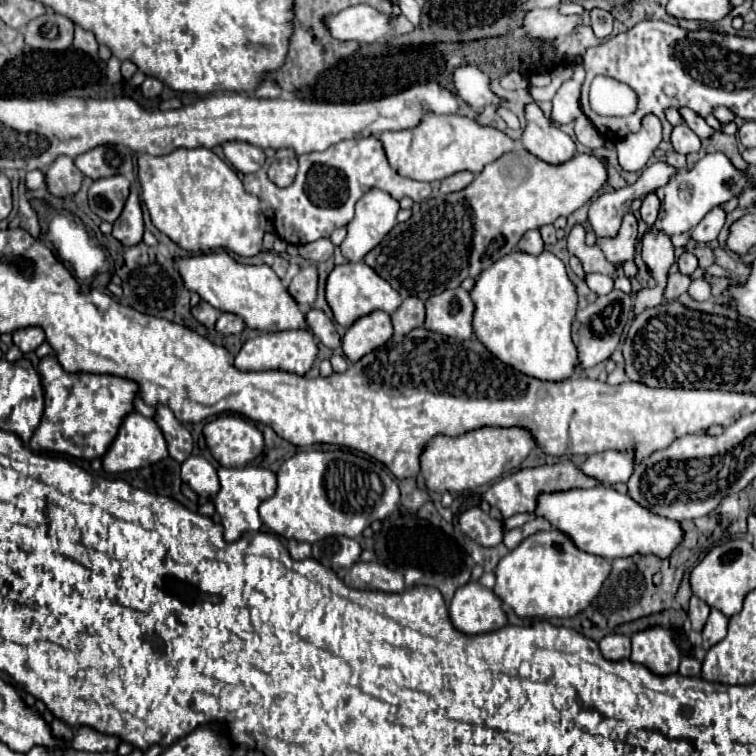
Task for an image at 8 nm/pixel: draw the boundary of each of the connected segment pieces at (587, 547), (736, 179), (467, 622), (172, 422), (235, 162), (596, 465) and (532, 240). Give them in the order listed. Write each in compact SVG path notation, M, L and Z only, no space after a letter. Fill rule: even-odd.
M603 485L593 489L543 493L539 497L535 515L545 517L551 525L557 525L557 529L567 533L581 551L605 559L633 557L633 555L669 557L673 549L679 545L679 541L683 541L683 533L685 533L679 521L659 517L645 507L641 507L629 495L621 495L615 489ZM555 517L563 517L563 519L555 519Z
M707 153L691 171L679 171L671 177L665 187L655 189L661 199L661 211L653 225L655 231L663 231L665 235L681 235L691 231L713 207L737 197L747 187L747 179L743 171L737 171L731 161L723 153Z
M475 581L455 591L449 603L449 617L455 629L465 635L497 631L507 625L499 597Z
M165 405L155 407L155 417L153 419L155 419L155 423L159 425L159 429L165 435L171 457L177 459L179 463L183 463L191 455L191 449L193 449L191 433L173 417L171 409L167 409Z
M239 141L225 143L223 153L225 153L227 161L241 173L253 173L253 171L261 169L261 165L265 163L263 149L249 145L249 143L239 143Z
M635 449L627 451L603 451L587 457L587 461L581 465L581 469L597 477L603 483L613 481L629 481L633 469L635 469Z
M537 229L533 231L527 231L523 235L523 239L517 243L517 249L523 251L523 253L531 253L531 255L539 255L543 251L543 239L539 235Z

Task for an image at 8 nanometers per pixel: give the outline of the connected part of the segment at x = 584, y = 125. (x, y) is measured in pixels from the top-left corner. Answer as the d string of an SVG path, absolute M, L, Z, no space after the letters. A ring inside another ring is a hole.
M581 115L577 121L575 121L575 135L579 139L579 143L583 143L585 147L589 149L597 149L597 147L603 147L605 139L599 135L599 131L591 125L591 121Z

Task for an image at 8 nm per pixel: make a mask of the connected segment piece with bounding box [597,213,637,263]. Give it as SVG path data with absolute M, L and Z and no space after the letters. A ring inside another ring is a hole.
M627 213L623 217L623 225L619 229L619 235L613 239L597 239L597 247L605 253L607 261L611 263L623 263L633 261L635 257L635 239L637 239L637 219L633 213Z

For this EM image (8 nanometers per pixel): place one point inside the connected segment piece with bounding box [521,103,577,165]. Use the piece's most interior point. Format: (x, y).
(549, 143)

